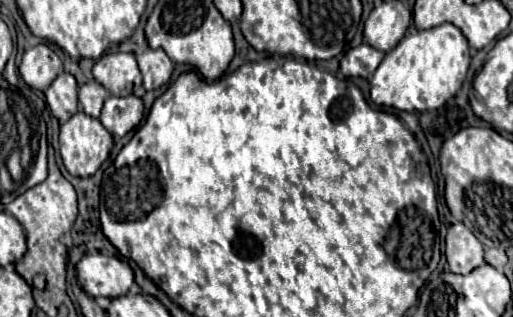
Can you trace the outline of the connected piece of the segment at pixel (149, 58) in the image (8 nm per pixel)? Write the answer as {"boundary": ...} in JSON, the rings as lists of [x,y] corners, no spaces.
{"boundary":[[[163,49],[137,51],[137,63],[143,75],[143,87],[147,91],[159,89],[161,85],[169,83],[173,75],[173,67],[175,67],[175,63],[167,57]]]}

